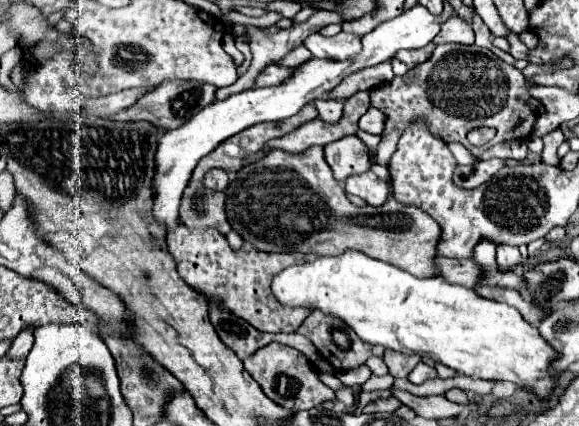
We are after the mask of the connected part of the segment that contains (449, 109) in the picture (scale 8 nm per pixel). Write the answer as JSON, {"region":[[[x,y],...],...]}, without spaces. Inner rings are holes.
{"region":[[[475,44],[437,46],[427,62],[411,68],[405,76],[395,76],[391,82],[371,90],[371,104],[385,114],[385,130],[375,150],[375,162],[387,166],[401,132],[417,116],[427,118],[433,136],[439,136],[443,142],[459,142],[475,156],[483,154],[497,142],[525,140],[531,136],[537,120],[527,106],[527,100],[529,94],[523,74],[515,66],[497,58],[489,48],[479,48]],[[481,126],[495,128],[497,134],[487,146],[475,148],[469,144],[467,132]]]}

